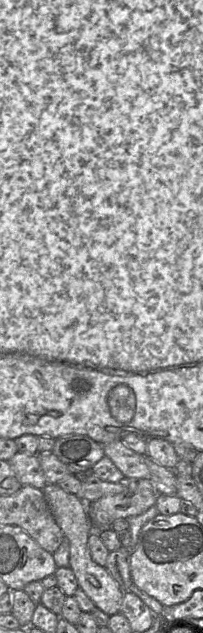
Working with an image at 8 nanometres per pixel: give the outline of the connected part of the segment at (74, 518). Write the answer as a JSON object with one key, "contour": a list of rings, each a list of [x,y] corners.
{"contour":[[[47,484],[42,491],[64,538],[69,543],[69,567],[77,579],[79,588],[108,616],[120,613],[124,592],[106,568],[95,563],[90,555],[88,538],[92,533],[92,524],[87,514],[87,503],[76,495],[65,492],[57,484]]]}

